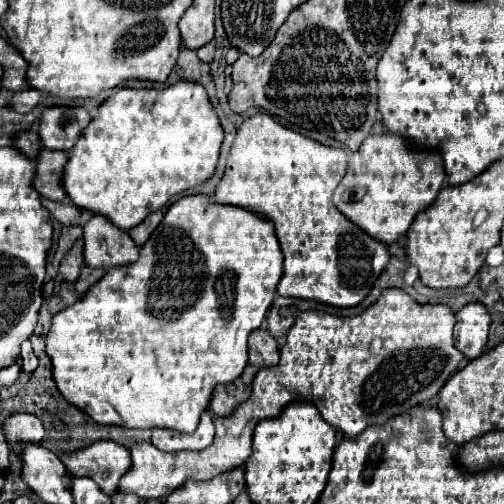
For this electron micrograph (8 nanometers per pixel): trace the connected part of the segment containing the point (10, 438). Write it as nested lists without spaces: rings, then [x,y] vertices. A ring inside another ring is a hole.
[[[14,413],[2,423],[4,439],[10,445],[10,451],[22,463],[24,449],[28,445],[40,445],[44,441],[44,427],[36,415]]]

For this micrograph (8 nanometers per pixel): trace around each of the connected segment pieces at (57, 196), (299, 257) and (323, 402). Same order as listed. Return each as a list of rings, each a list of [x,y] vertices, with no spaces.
[[[40,149],[36,157],[36,169],[34,169],[34,189],[52,201],[64,201],[66,193],[62,189],[62,169],[68,161],[68,155],[64,151],[48,151]]]
[[[256,113],[248,117],[230,147],[224,177],[220,179],[214,201],[222,205],[236,205],[254,211],[256,215],[268,219],[276,227],[276,235],[284,253],[284,275],[278,283],[278,295],[312,299],[332,307],[348,309],[360,305],[376,279],[384,271],[390,255],[384,243],[368,237],[364,231],[356,229],[332,203],[332,193],[346,173],[346,153],[338,147],[320,145],[296,131],[290,131],[276,123],[266,113]]]
[[[384,289],[380,299],[356,317],[336,317],[322,311],[304,311],[286,335],[286,345],[280,349],[280,363],[272,369],[256,373],[252,383],[252,395],[236,407],[228,417],[212,415],[216,425],[214,443],[204,451],[180,451],[160,453],[152,443],[140,441],[130,449],[130,467],[120,479],[118,491],[134,493],[142,499],[164,499],[176,491],[186,479],[208,481],[224,471],[242,467],[252,453],[252,431],[258,421],[278,417],[282,409],[292,401],[312,403],[320,409],[320,415],[328,425],[340,431],[344,437],[356,437],[370,425],[384,425],[388,419],[430,401],[440,393],[452,373],[458,371],[464,355],[452,345],[452,327],[456,319],[446,305],[418,305],[402,289]]]

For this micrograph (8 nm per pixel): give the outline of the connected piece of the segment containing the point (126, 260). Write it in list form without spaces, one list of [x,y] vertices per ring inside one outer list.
[[[92,215],[84,225],[84,265],[122,267],[138,259],[138,247],[128,233],[116,229],[106,217]]]

